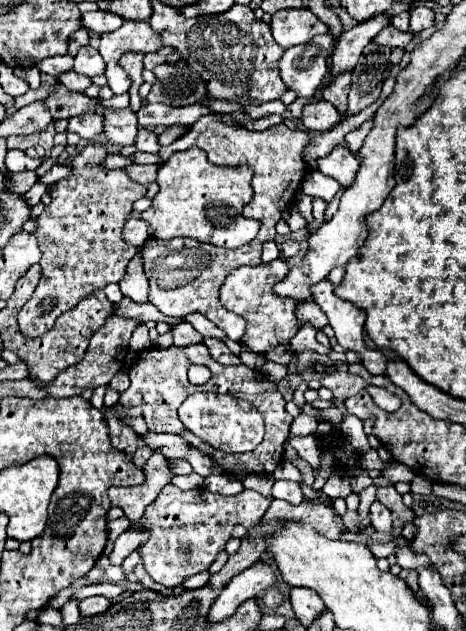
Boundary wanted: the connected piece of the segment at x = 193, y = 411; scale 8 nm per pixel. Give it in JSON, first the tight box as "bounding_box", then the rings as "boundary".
{"bounding_box":[178,393,264,453],"boundary":[[[192,393],[178,409],[180,421],[188,431],[198,435],[202,441],[224,453],[248,453],[264,439],[264,421],[252,403],[222,393]]]}

